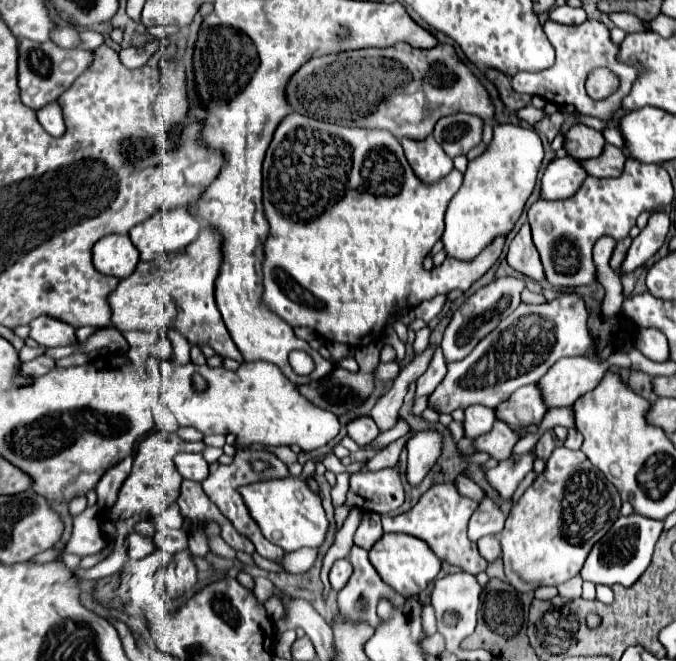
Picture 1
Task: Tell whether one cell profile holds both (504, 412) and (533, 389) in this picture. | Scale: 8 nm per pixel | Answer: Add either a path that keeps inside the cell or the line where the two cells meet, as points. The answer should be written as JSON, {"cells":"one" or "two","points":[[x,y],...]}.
{"cells":"one","points":[[522,401]]}

